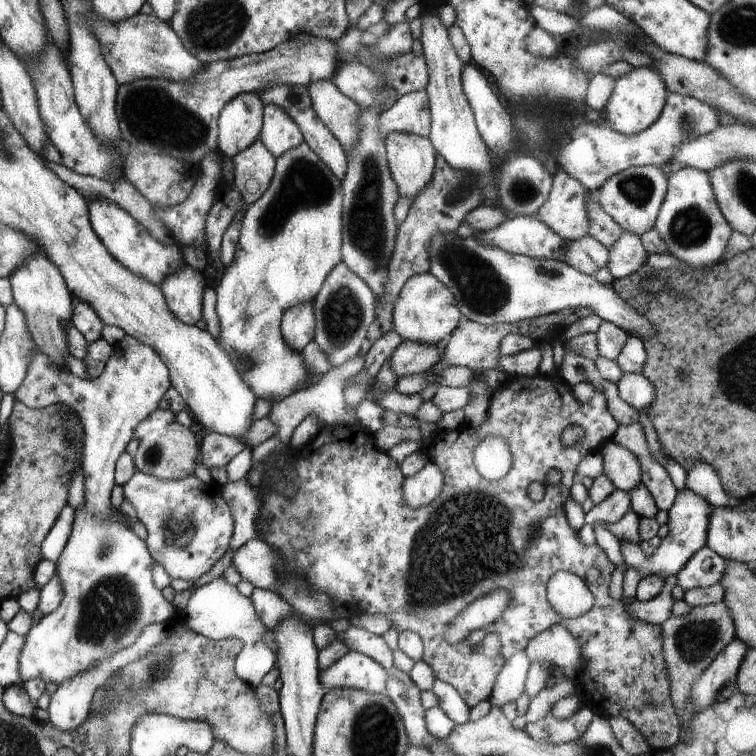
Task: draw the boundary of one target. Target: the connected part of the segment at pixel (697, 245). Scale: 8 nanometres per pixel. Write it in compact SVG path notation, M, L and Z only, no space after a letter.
M679 168L677 172L669 174L667 194L653 228L665 242L667 254L677 258L679 264L687 264L693 270L707 270L721 262L723 252L727 250L727 240L735 232L715 202L707 172L695 168Z

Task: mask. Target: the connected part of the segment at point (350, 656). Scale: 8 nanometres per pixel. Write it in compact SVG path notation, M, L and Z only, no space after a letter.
M347 650L347 654L343 654L331 666L319 670L319 684L325 688L325 692L333 688L353 688L381 694L385 682L387 670L381 664L361 652L351 650Z

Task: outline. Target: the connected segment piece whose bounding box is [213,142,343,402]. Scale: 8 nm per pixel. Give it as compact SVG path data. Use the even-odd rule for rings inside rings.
M299 144L295 150L285 152L281 158L275 160L275 172L273 178L263 192L261 198L257 198L253 204L247 206L247 212L241 220L239 230L239 242L235 258L229 266L225 266L221 282L217 288L217 316L221 334L217 338L219 346L231 356L235 362L235 352L245 354L251 358L251 370L241 370L243 366L237 366L251 390L257 394L257 398L277 398L281 402L285 396L305 390L307 386L313 386L319 378L313 378L303 362L301 356L287 348L287 344L281 338L279 324L283 318L283 312L287 308L299 306L299 304L311 304L321 290L323 282L331 274L331 270L343 260L341 246L343 246L343 232L341 232L341 210L343 210L343 188L341 178L331 172L331 168L321 160L321 156L309 146Z

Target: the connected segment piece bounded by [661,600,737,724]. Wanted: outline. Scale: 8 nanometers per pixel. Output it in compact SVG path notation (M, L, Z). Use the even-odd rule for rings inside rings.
M715 602L707 606L693 606L685 616L669 616L665 622L661 622L661 656L665 664L665 674L669 680L671 700L675 706L675 712L679 716L679 724L689 722L695 714L685 710L685 694L693 686L693 682L699 678L699 674L715 660L715 656L733 642L735 636L735 618L731 610L727 608L727 602Z

